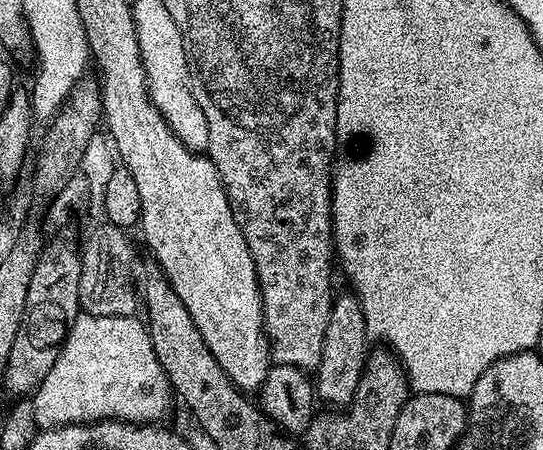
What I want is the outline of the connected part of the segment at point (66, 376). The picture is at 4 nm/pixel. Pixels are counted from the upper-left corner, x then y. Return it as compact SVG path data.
M84 312L73 320L71 331L59 349L59 359L55 359L55 367L51 367L51 371L47 371L47 375L43 379L43 383L31 397L33 403L33 418L35 419L38 430L55 429L58 425L83 425L90 421L132 421L134 423L157 423L162 420L161 416L168 411L169 397L171 398L169 377L163 371L163 367L155 355L151 339L147 336L146 326L142 324L142 322L140 325L137 320L138 318L136 316L96 318L95 315L89 315Z

